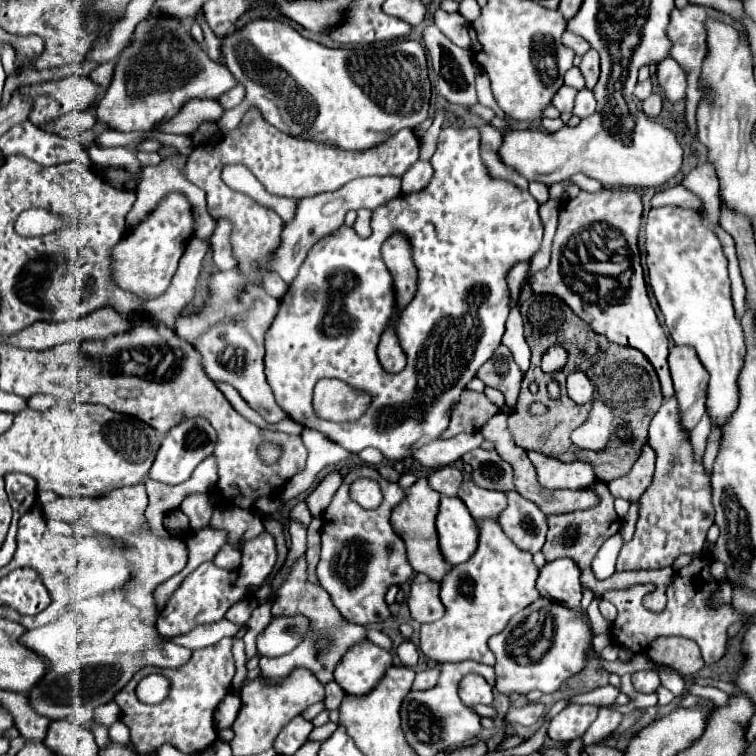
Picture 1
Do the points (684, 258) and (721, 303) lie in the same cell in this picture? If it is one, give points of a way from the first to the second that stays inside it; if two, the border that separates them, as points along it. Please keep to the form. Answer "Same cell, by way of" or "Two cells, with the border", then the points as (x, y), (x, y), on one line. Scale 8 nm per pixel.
Same cell, by way of (699, 285)

